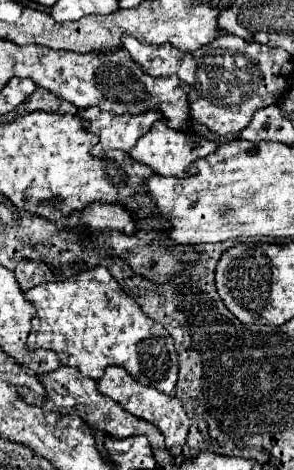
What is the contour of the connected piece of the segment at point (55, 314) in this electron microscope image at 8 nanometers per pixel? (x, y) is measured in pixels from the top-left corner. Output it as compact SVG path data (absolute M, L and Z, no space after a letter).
M97 266L85 272L77 272L65 282L45 282L39 286L33 286L25 290L25 298L31 300L37 308L37 314L31 320L31 332L27 338L27 348L47 348L57 352L61 364L77 368L83 376L91 376L93 380L99 380L103 370L107 366L123 366L129 376L133 376L143 386L153 386L165 394L171 394L175 390L177 382L177 370L179 370L179 358L177 350L173 346L173 338L169 338L167 330L153 322L153 318L145 316L141 306L129 298L121 286L113 280L107 268Z

